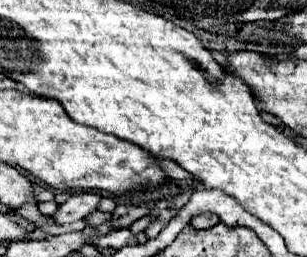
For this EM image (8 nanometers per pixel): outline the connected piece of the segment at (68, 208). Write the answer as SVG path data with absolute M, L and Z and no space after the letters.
M73 193L65 203L59 205L57 213L53 215L53 219L59 223L59 225L65 225L65 223L75 223L79 219L85 219L91 211L97 209L97 203L99 203L99 195L95 193Z

